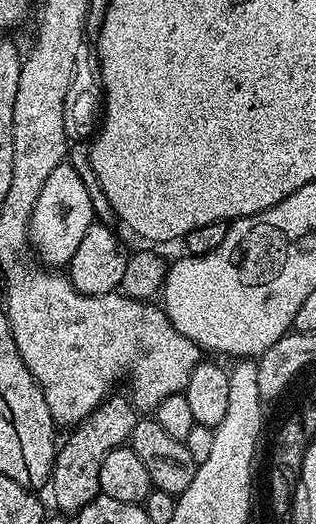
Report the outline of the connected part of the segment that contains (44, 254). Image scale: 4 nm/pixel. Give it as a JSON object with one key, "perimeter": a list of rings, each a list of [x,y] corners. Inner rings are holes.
{"perimeter":[[[66,161],[60,163],[47,177],[47,185],[39,192],[29,222],[29,242],[36,258],[53,269],[64,268],[75,257],[75,248],[83,241],[83,233],[95,221],[91,197],[79,173]]]}

